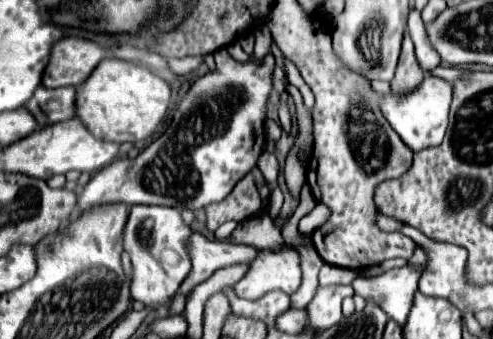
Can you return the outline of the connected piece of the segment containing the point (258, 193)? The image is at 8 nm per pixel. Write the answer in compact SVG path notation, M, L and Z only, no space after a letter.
M253 168L245 178L237 182L233 192L225 200L209 204L205 208L207 230L215 232L221 226L221 222L227 220L245 222L249 216L265 212L267 206L269 206L269 186L259 168Z

